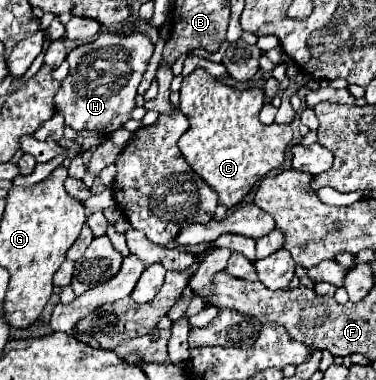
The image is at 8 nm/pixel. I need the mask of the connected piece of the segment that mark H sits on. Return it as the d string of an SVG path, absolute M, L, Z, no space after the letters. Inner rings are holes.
M136 27L128 31L122 29L122 31L100 33L92 43L72 49L66 57L66 61L70 63L70 73L68 77L64 77L58 93L54 95L56 113L64 115L66 125L76 131L90 129L108 135L120 129L130 119L130 111L136 107L134 103L136 89L144 77L152 53L154 53L154 43L146 33L138 31ZM88 51L96 51L96 61L94 61L96 73L86 77L82 83L72 83L72 71L78 69L78 65L84 61L84 53Z

